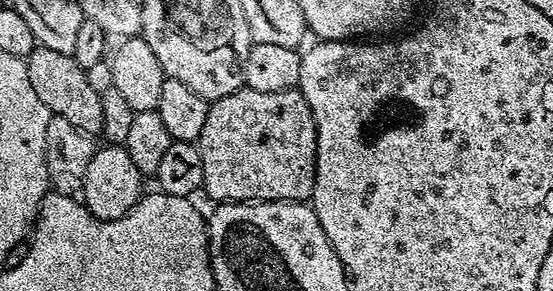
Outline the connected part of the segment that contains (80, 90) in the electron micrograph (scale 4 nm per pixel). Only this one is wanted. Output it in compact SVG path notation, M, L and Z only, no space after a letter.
M37 45L26 59L30 84L35 94L49 109L51 116L67 119L78 131L89 135L102 134L102 99L98 91L90 88L86 69L72 58L72 54L50 51L50 47Z

